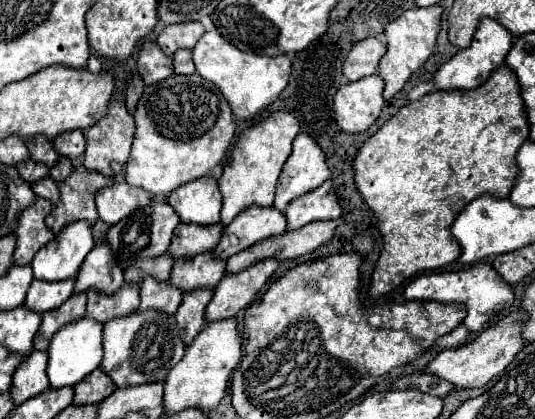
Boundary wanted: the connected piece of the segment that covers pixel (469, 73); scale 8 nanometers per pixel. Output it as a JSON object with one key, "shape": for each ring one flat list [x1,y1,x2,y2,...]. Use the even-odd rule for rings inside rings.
{"shape":[[482,19,480,27,472,39,472,45,468,49,458,51,448,63,444,63,436,75,434,75,434,85,440,91,454,91,454,89,476,89,480,87,488,75,504,63,504,57,508,55,512,47,512,35,494,19]]}

